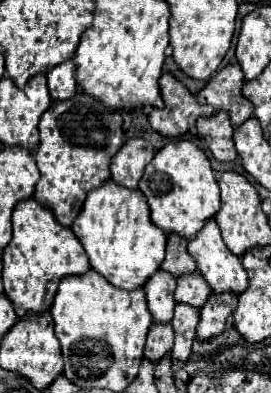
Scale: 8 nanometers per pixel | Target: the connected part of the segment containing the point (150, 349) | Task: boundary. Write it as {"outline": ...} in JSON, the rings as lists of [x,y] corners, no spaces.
{"outline":[[[153,323],[147,335],[145,345],[145,359],[157,363],[161,357],[165,357],[173,347],[173,331],[171,323]]]}

